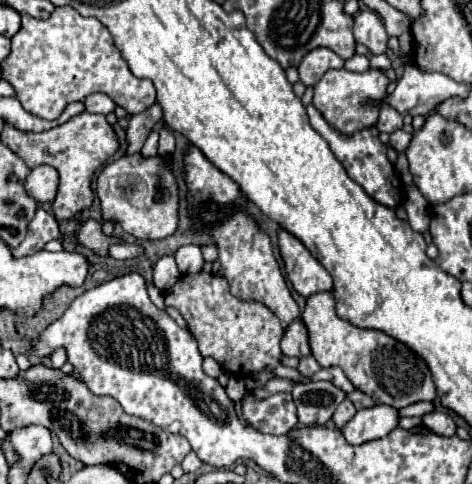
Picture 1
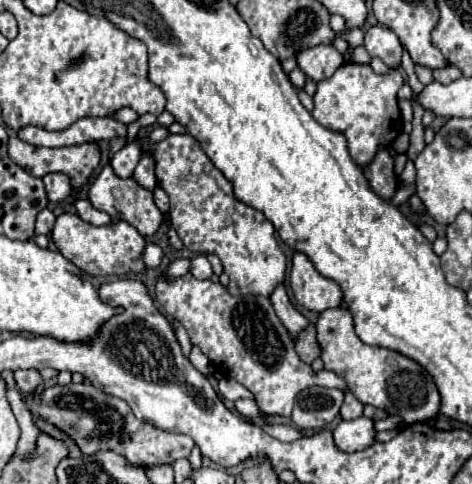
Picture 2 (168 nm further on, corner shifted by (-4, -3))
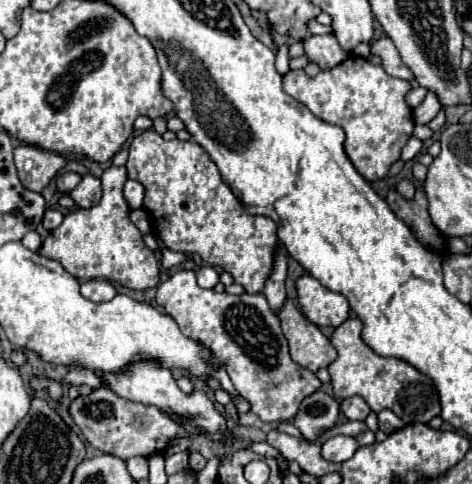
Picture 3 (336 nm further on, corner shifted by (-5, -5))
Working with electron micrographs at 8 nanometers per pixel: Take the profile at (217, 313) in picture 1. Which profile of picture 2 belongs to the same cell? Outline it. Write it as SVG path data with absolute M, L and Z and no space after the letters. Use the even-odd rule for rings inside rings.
M187 273L173 283L159 279L157 299L167 313L183 323L191 337L191 343L201 347L201 351L211 359L213 367L219 373L233 377L255 393L255 401L263 415L291 417L297 393L313 385L347 391L343 377L327 369L315 373L311 365L299 359L295 353L295 343L291 341L283 323L277 319L277 313L273 311L273 305L267 297L235 297L221 283L213 283L209 279L199 281Z

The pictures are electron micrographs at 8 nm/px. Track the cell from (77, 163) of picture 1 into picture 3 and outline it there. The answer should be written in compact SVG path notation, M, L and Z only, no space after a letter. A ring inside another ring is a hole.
M34 145L16 147L14 161L22 185L36 193L40 193L50 183L50 179L66 165L66 159L62 155L44 151Z

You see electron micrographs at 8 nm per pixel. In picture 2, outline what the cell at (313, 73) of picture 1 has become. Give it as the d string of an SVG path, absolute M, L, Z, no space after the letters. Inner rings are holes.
M315 45L297 55L297 65L315 83L329 79L329 75L333 75L343 63L343 55L333 45Z

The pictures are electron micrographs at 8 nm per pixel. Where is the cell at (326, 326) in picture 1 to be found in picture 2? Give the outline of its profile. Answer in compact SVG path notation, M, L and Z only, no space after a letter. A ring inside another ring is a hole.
M345 307L321 311L315 329L325 369L335 371L339 377L343 377L347 381L349 391L361 403L379 407L389 415L401 415L405 423L425 421L439 413L439 391L431 375L417 361L397 351L365 345L355 335L351 313Z

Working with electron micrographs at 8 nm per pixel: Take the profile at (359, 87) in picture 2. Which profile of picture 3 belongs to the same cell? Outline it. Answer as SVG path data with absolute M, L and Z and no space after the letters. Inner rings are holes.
M350 55L342 65L320 71L316 77L308 77L304 69L290 69L284 75L284 91L290 97L306 105L316 117L344 129L344 151L368 183L388 175L390 165L400 159L402 147L412 137L414 117L412 107L406 103L410 89L412 85L408 81L390 77L380 65L372 65L358 55Z

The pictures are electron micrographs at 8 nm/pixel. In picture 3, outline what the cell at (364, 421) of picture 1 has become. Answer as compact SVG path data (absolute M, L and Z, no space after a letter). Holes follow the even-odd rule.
M334 435L322 443L322 457L330 463L342 463L348 461L358 449L358 443L354 437L346 435Z

